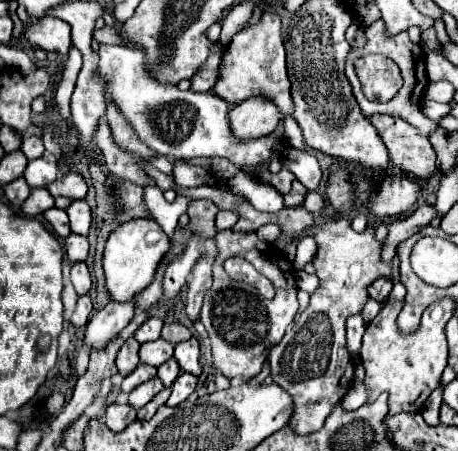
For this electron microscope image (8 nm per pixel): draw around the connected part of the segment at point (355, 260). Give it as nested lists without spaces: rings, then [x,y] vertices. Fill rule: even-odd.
[[[331,215],[325,223],[313,227],[313,237],[317,241],[313,265],[317,269],[319,287],[311,293],[309,307],[295,319],[293,333],[273,345],[267,355],[273,381],[293,397],[295,409],[289,427],[297,435],[319,431],[351,387],[351,381],[347,383],[343,379],[351,365],[351,355],[345,345],[345,321],[349,315],[361,313],[369,299],[367,285],[379,277],[391,277],[391,265],[381,261],[381,243],[373,233],[373,227],[367,227],[363,233],[353,231],[351,221],[343,215]]]

